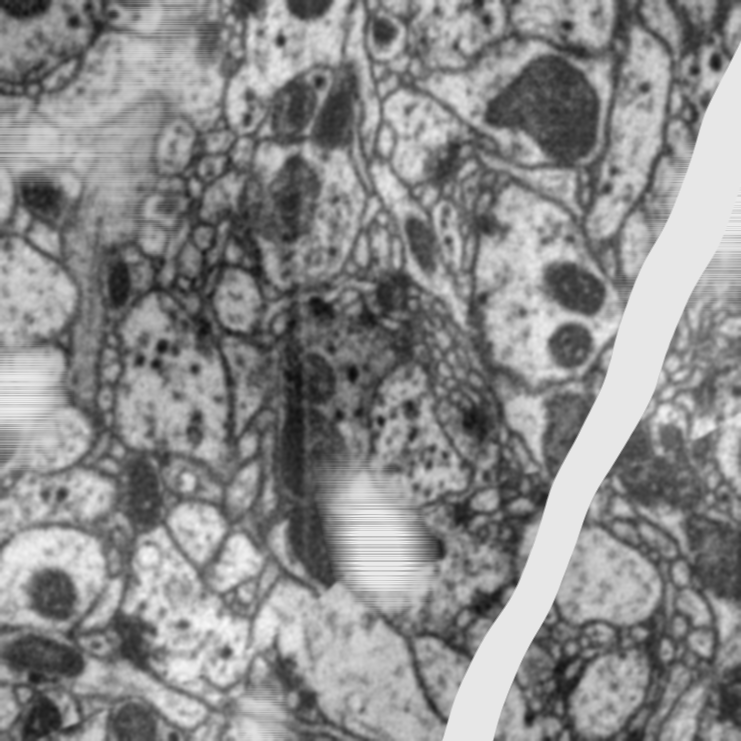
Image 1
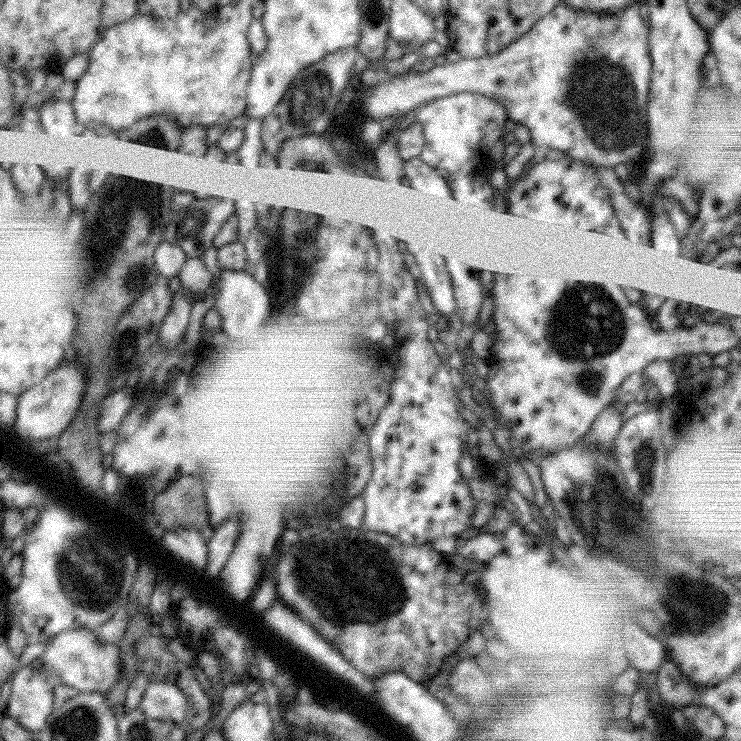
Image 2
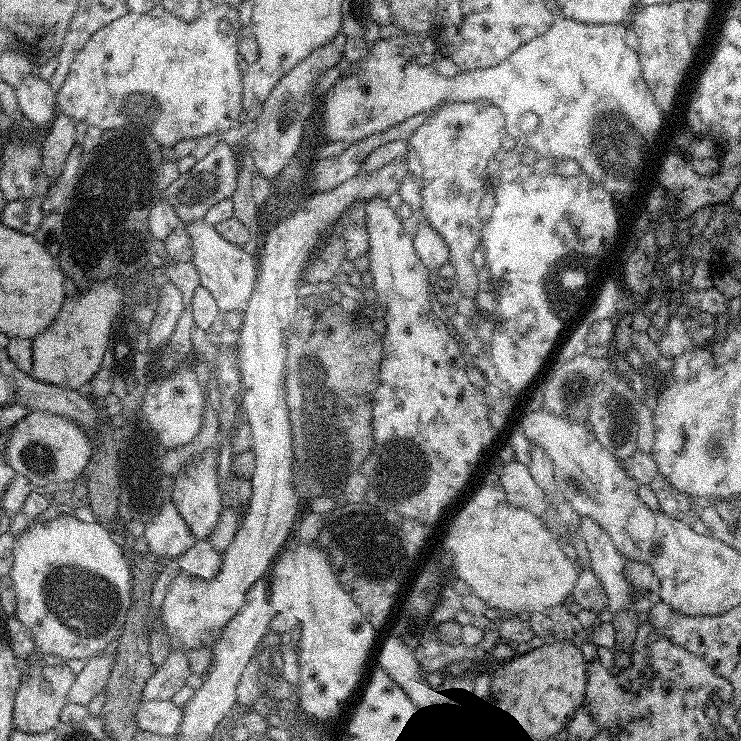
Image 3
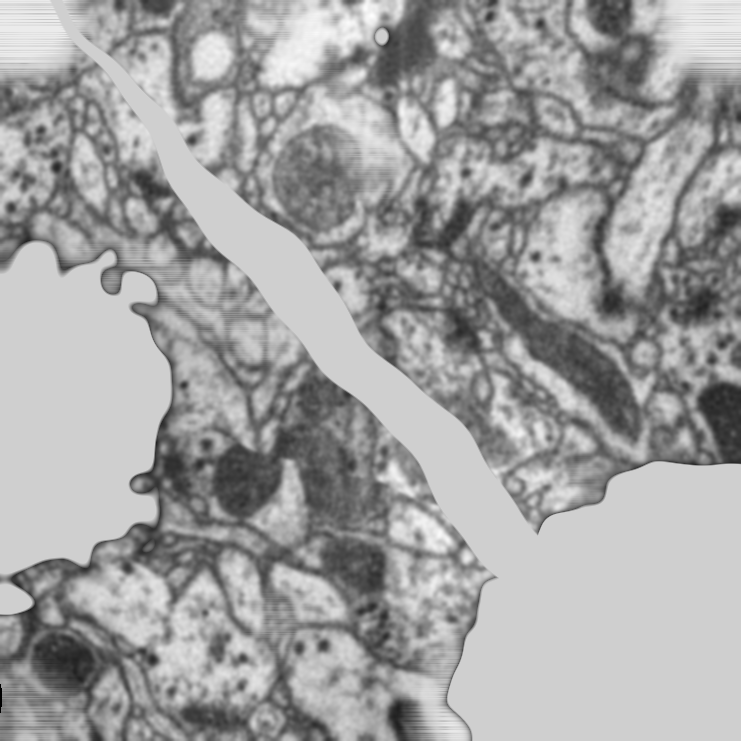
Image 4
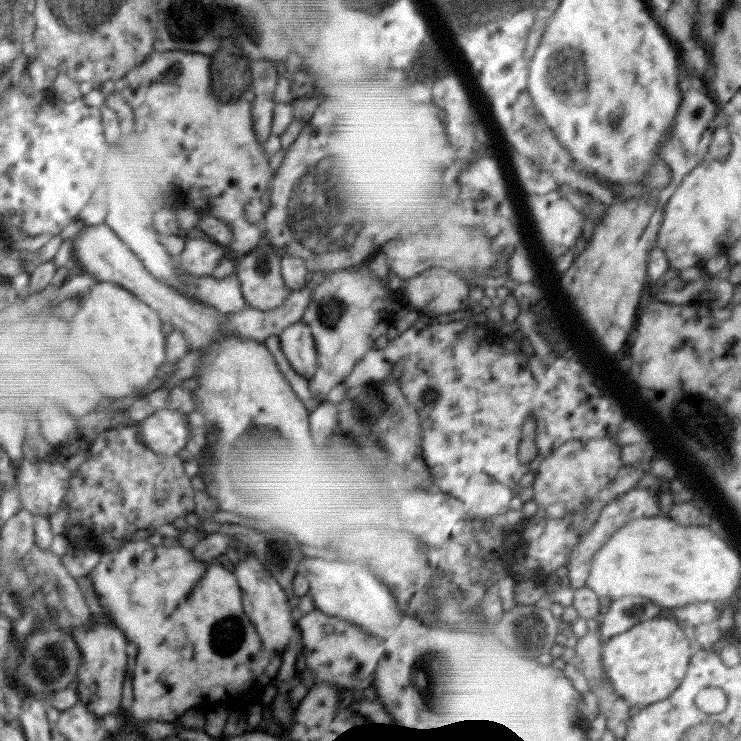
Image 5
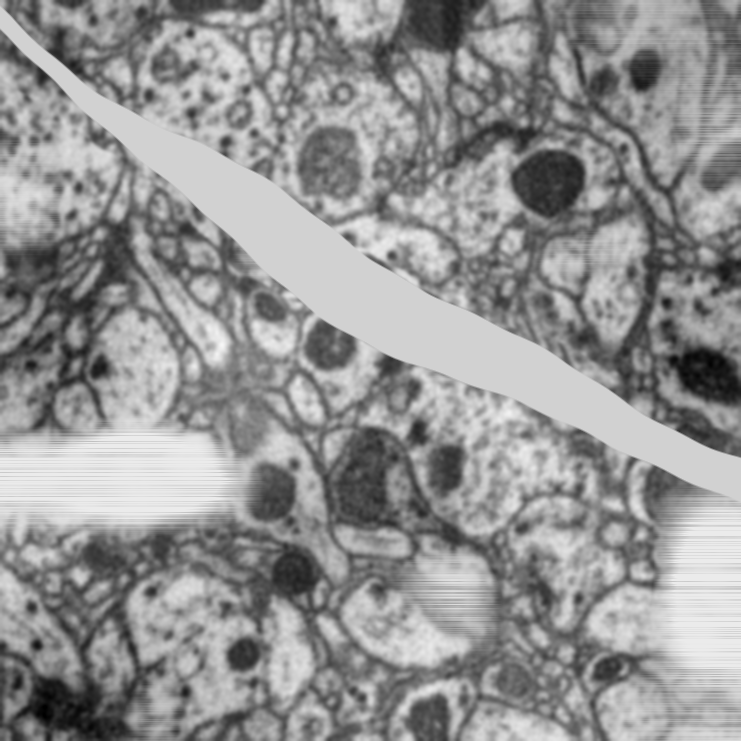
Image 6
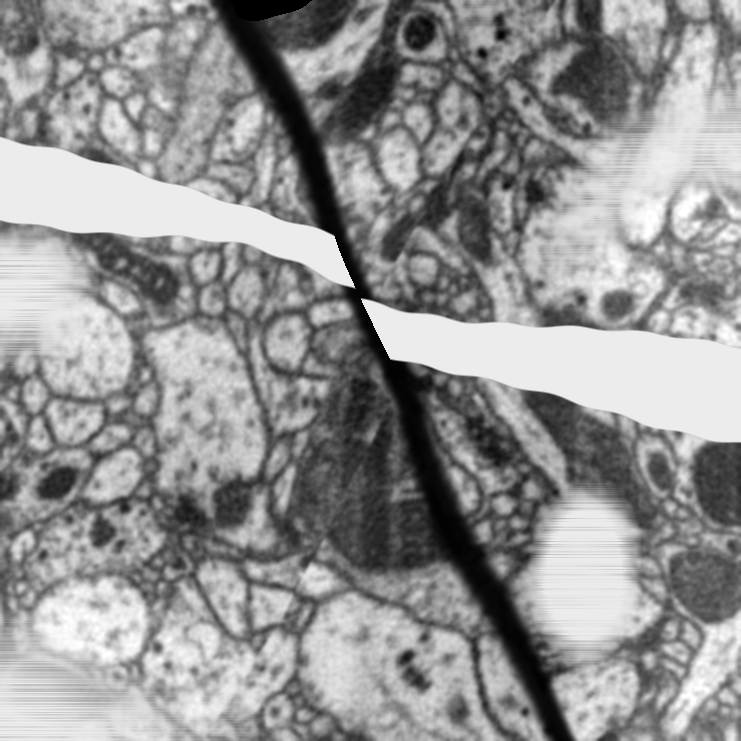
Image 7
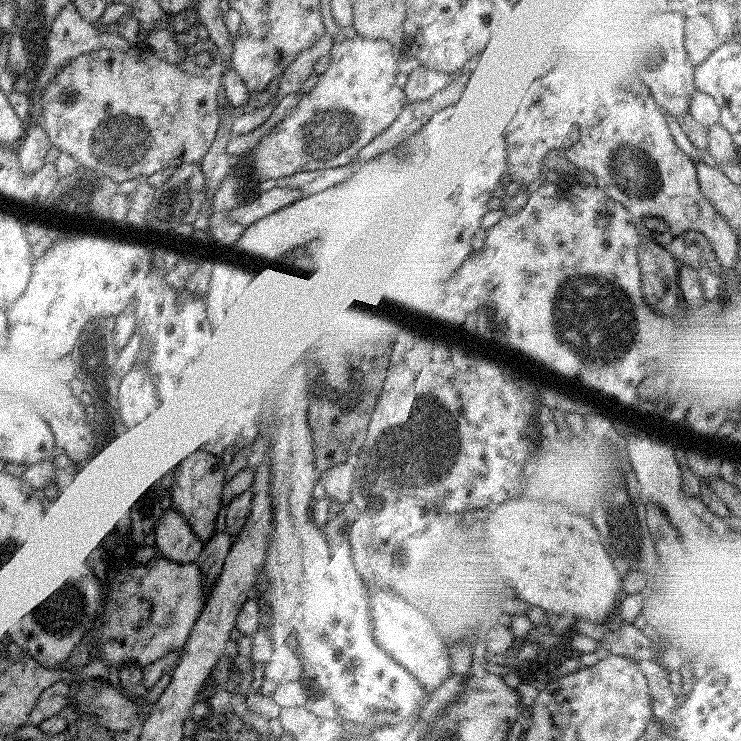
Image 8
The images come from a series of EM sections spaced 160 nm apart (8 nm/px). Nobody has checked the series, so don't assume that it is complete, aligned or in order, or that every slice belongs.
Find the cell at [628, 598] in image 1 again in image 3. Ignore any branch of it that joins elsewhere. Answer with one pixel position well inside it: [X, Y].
[505, 555]

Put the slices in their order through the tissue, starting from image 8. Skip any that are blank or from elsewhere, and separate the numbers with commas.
8, 3, 2, 1, 7, 4, 5, 6

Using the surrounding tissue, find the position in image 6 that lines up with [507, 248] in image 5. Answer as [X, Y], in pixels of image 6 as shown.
[485, 222]

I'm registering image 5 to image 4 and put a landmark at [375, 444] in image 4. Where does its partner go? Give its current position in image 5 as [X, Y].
[421, 438]

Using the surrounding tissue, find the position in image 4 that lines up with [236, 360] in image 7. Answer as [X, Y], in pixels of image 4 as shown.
[190, 338]

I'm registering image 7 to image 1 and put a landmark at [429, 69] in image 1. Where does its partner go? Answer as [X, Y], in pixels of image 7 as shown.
[463, 63]

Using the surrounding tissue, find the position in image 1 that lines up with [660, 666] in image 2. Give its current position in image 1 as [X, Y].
[694, 619]

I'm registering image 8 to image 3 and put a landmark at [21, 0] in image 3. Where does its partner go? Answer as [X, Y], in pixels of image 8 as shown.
[5, 31]

